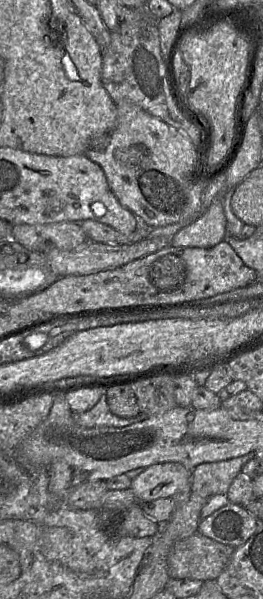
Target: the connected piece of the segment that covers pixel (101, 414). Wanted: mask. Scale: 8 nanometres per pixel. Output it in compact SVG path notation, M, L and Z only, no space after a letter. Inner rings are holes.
M105 393L100 397L96 405L87 412L76 415L77 423L84 428L95 427L125 427L131 424L147 419L144 412L140 412L137 416L132 418L121 418L111 412Z

